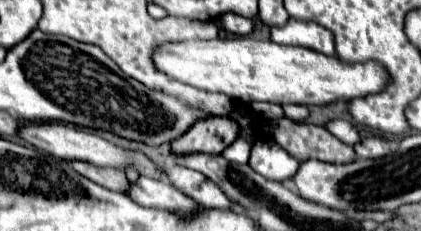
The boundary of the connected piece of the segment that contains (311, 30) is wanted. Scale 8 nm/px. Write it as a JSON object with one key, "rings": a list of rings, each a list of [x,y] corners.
{"rings":[[[290,18],[286,26],[272,28],[270,36],[272,36],[272,42],[276,44],[302,46],[326,56],[334,54],[334,36],[330,34],[330,30],[316,26],[314,22],[302,22],[302,20]]]}

